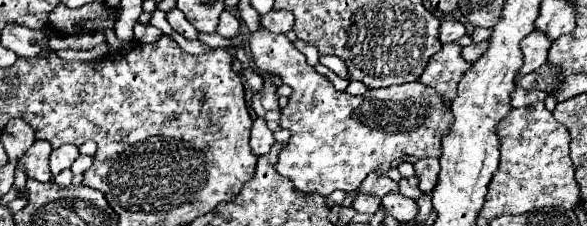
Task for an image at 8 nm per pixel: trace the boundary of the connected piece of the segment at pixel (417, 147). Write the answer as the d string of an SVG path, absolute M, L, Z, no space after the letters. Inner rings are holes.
M260 27L250 35L250 51L254 57L254 65L260 69L260 73L270 75L274 81L286 83L292 87L292 95L288 105L282 109L282 121L280 127L290 129L292 137L288 141L288 147L280 153L280 161L276 165L278 173L288 177L294 187L302 193L320 193L330 195L336 189L342 191L354 191L360 187L364 177L380 169L382 173L388 173L390 163L394 159L408 159L412 155L416 157L440 157L440 141L450 129L450 111L434 93L434 89L422 85L420 81L406 83L406 85L392 85L384 89L368 89L364 95L350 95L340 93L334 89L334 85L322 77L314 67L306 63L306 57L288 41L282 33L272 33L266 27Z

